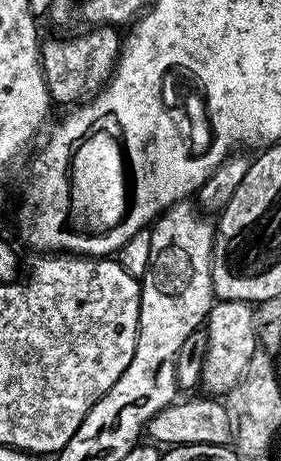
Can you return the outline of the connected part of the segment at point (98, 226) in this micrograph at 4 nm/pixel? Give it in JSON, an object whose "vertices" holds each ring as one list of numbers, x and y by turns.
{"vertices":[[99,128,89,132,73,150,69,167,71,201,69,226,79,234,104,234,118,226,128,211,130,185,126,155,121,140]]}

